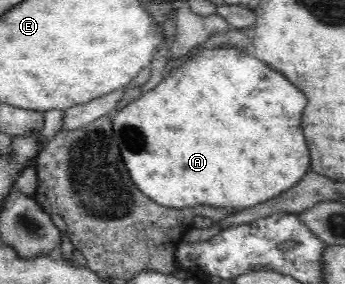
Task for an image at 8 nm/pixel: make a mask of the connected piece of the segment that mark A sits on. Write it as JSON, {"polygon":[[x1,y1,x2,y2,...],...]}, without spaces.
{"polygon":[[219,45,210,50,200,50,190,54,190,60,182,66,173,70,173,74,166,77,164,82,159,84,138,98,134,98,126,107,120,111,115,111,112,118,114,131,113,144,120,150,120,156,123,157,126,168,131,179,136,183,142,194,150,197,154,202,167,206,168,208,192,208,194,206,215,206,222,210,238,210,252,208,260,202,272,200,280,196,286,190,300,182,304,175,310,170,310,152,306,146,306,138,302,134,302,112,306,108,306,96,292,86,280,72,276,72,265,62,256,58,251,49,240,50,233,45]]}

